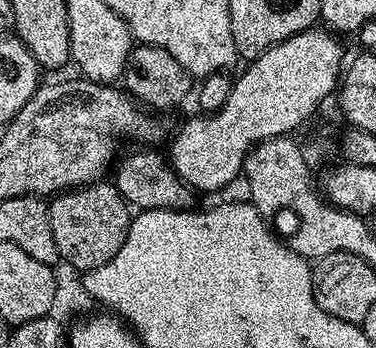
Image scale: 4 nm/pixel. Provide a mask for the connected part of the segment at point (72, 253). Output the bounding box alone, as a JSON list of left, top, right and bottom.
[48,181,132,273]

